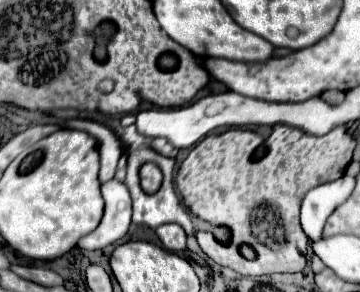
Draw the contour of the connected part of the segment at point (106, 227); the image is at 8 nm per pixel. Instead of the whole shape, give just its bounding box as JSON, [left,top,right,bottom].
[78,180,132,250]

